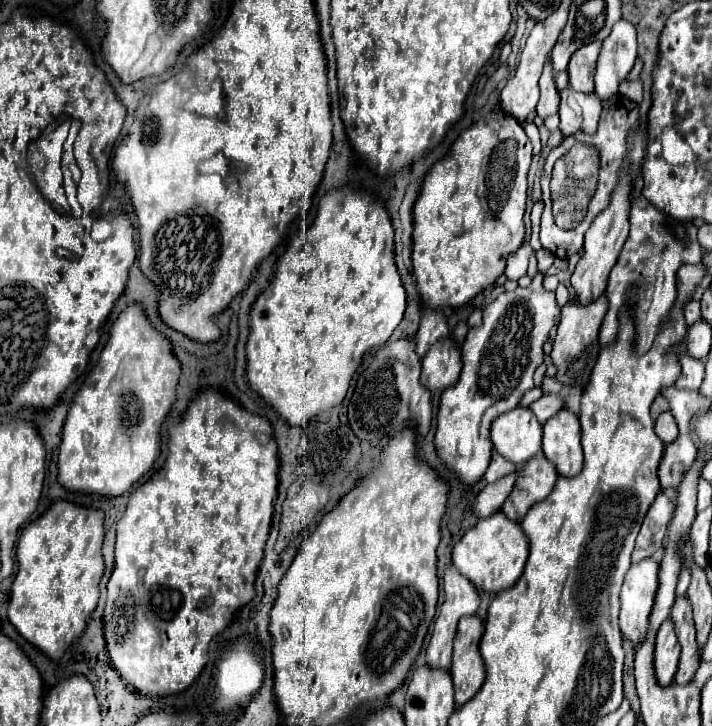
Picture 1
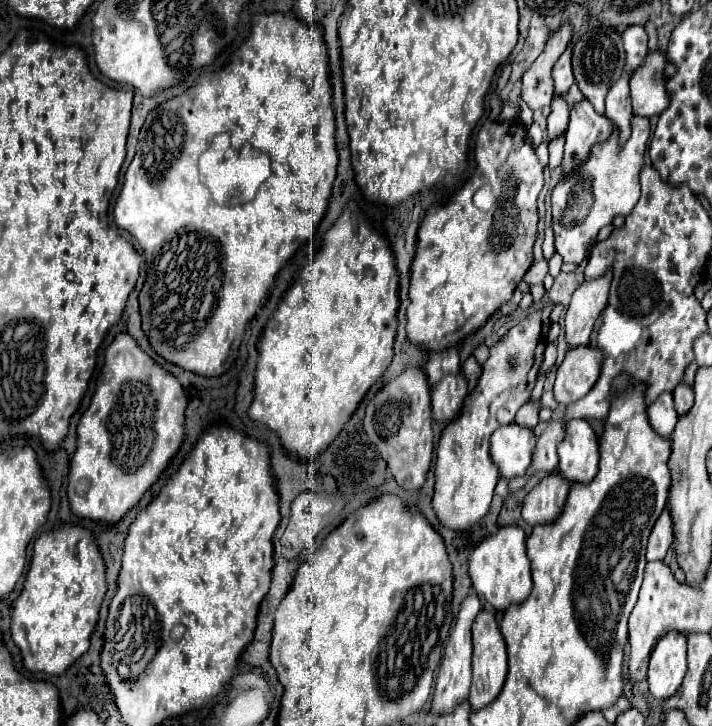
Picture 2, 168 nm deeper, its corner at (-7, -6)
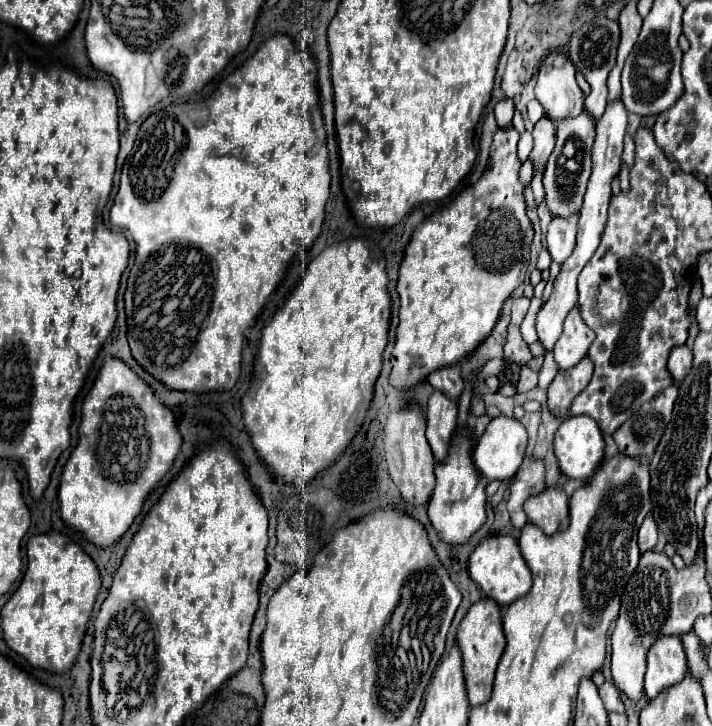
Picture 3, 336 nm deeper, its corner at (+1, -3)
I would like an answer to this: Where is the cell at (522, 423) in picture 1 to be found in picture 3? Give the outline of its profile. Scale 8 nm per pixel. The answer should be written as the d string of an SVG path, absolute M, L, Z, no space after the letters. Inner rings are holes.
M495 417L487 425L485 433L477 439L475 453L473 453L473 463L479 469L479 473L483 477L487 477L489 481L505 481L505 479L511 479L517 473L519 465L523 463L525 449L527 449L525 427L513 417Z

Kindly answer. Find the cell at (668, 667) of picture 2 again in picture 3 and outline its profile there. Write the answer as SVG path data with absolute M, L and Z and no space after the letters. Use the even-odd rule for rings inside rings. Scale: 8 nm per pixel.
M665 635L659 637L647 653L647 673L645 673L645 695L649 699L657 697L667 687L681 681L687 671L685 649L681 637Z

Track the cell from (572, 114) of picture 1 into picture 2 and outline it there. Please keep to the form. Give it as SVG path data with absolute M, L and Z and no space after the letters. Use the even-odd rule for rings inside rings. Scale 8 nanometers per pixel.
M589 100L577 102L571 108L569 128L565 132L565 156L563 156L563 174L571 174L579 168L591 154L591 148L599 142L605 142L613 132L609 118L597 114Z

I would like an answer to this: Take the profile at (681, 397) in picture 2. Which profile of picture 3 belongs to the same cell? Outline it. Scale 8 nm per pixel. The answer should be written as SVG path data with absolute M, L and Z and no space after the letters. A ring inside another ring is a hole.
M687 347L673 349L673 353L671 353L669 361L667 361L667 369L669 369L671 377L673 377L673 383L679 385L685 379L685 375L689 375L691 361L693 361L691 349L687 349Z

